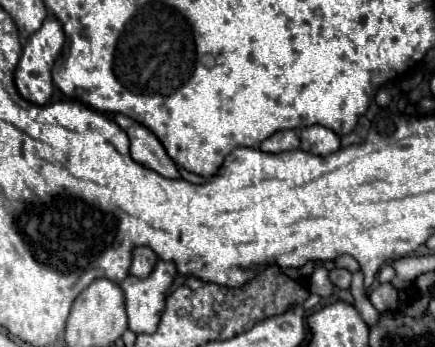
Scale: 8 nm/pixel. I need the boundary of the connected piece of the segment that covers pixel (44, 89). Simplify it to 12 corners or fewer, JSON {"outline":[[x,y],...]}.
{"outline":[[46,19],[24,45],[16,87],[46,105],[52,65],[66,41],[62,23]]}

